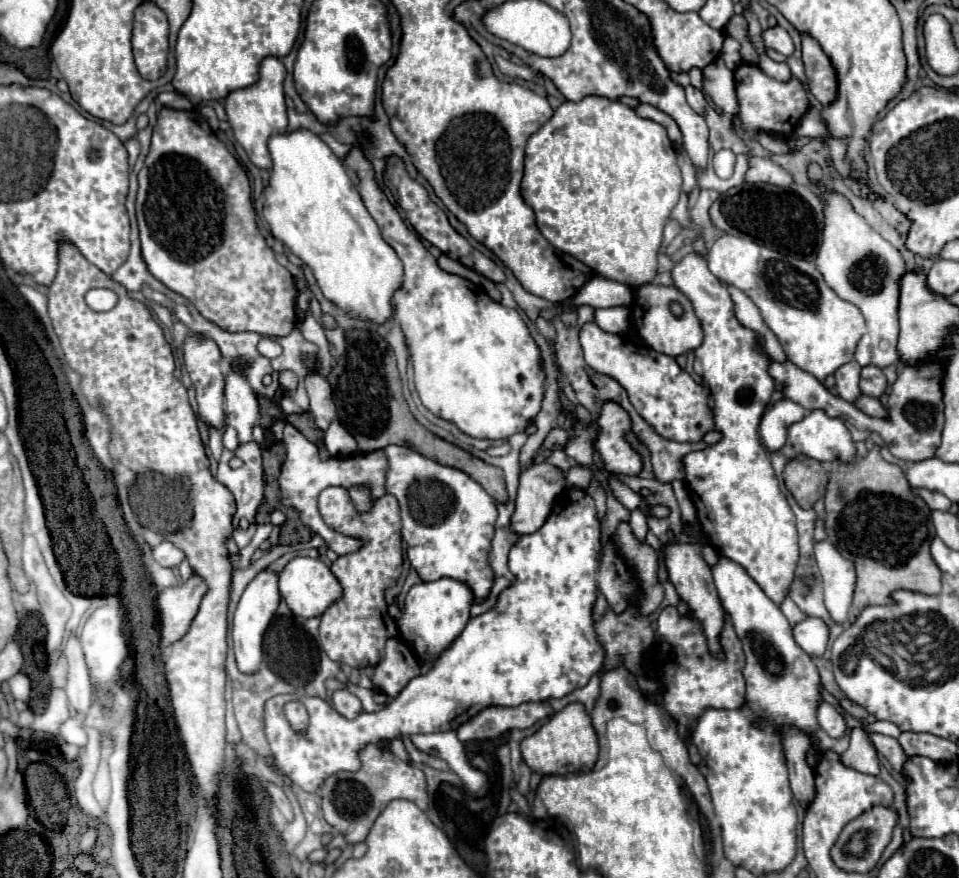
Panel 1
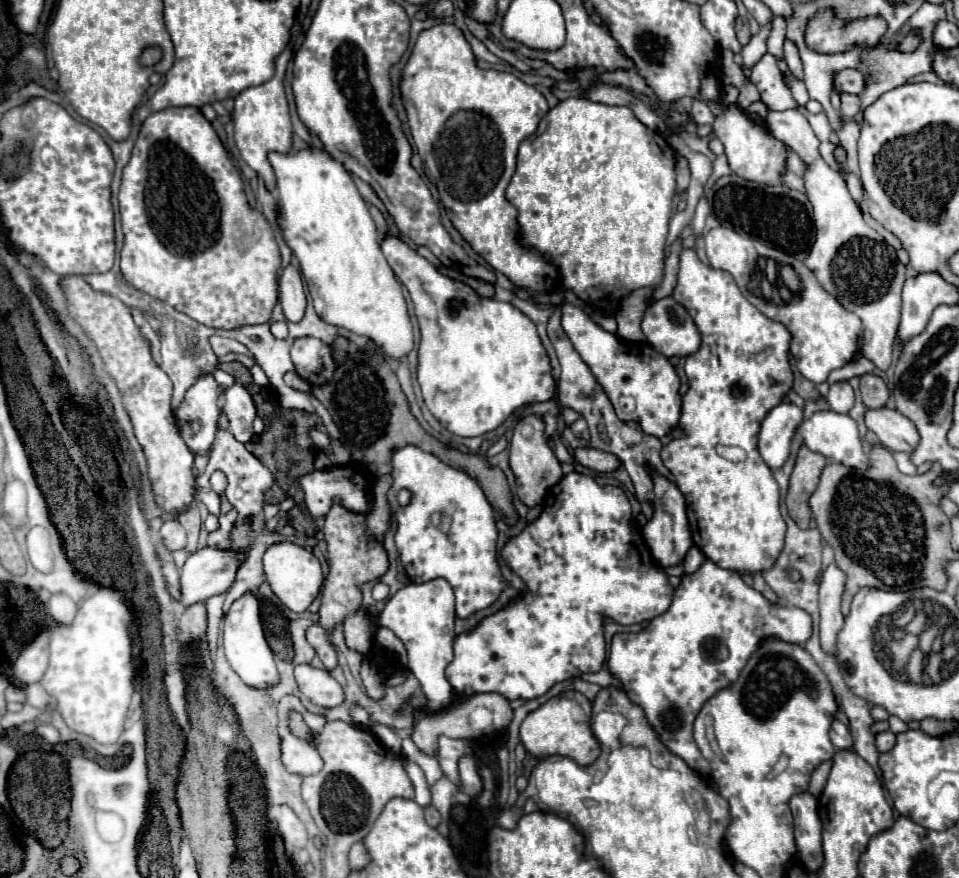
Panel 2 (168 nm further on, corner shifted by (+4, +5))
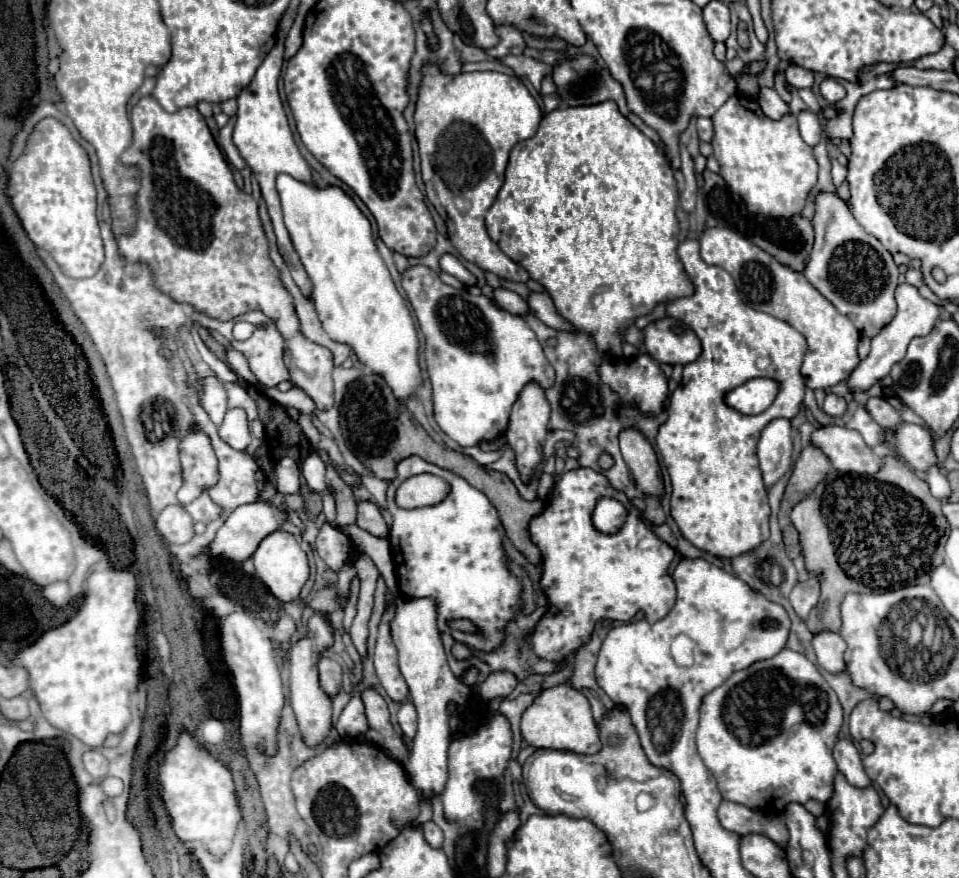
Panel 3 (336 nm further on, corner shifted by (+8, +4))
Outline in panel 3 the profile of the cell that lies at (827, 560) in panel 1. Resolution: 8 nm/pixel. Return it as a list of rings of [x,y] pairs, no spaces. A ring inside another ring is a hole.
[[[822,630],[818,634],[814,634],[812,640],[814,652],[818,656],[818,664],[822,668],[826,668],[828,672],[842,672],[844,670],[844,650],[846,650],[846,642],[842,640],[842,636],[838,632],[830,632],[830,630]]]

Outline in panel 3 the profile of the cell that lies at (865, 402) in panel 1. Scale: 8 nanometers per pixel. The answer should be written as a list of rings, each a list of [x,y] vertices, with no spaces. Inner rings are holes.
[[[902,422],[896,430],[886,430],[886,442],[914,470],[926,470],[936,464],[930,432],[924,426]]]

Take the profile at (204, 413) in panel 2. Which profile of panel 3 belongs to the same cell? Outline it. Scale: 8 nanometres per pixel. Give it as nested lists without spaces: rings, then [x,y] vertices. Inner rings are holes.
[[[192,430],[180,440],[180,460],[186,482],[178,492],[178,502],[186,506],[190,504],[190,496],[200,496],[204,488],[216,484],[218,462],[210,438],[200,430]]]

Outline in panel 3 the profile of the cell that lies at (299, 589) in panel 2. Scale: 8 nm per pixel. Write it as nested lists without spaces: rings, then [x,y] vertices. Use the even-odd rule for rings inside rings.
[[[272,532],[270,536],[266,536],[258,550],[252,556],[254,566],[256,566],[256,574],[258,578],[270,588],[270,592],[280,600],[280,602],[292,602],[300,596],[302,586],[306,584],[308,576],[310,576],[310,566],[308,566],[308,556],[306,552],[300,548],[300,544],[296,542],[296,538],[288,532]]]

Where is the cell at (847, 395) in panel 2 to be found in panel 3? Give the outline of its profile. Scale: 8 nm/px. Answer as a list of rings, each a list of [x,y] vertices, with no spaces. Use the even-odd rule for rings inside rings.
[[[828,394],[826,400],[824,400],[824,406],[822,410],[830,416],[842,416],[844,410],[846,410],[846,400],[842,396],[836,396],[836,394]]]

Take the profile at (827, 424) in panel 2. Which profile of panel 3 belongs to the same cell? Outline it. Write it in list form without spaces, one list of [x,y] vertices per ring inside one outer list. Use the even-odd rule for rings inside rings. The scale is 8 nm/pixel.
[[[832,424],[814,428],[812,444],[820,448],[828,456],[832,466],[840,472],[874,474],[880,468],[880,464],[870,464],[874,460],[874,454],[864,444],[862,436],[846,426]]]

